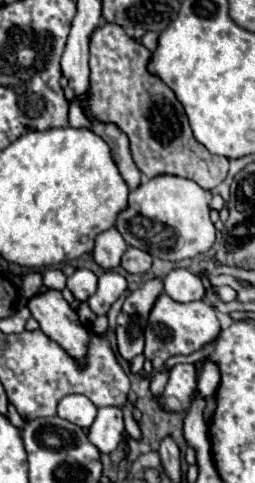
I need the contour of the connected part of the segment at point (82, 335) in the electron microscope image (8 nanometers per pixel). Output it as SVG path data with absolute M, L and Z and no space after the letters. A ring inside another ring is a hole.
M47 288L45 292L37 292L29 302L31 316L39 322L41 330L51 338L57 340L69 356L83 362L89 344L89 332L77 320L77 314L71 310L69 302L61 296L59 290Z

